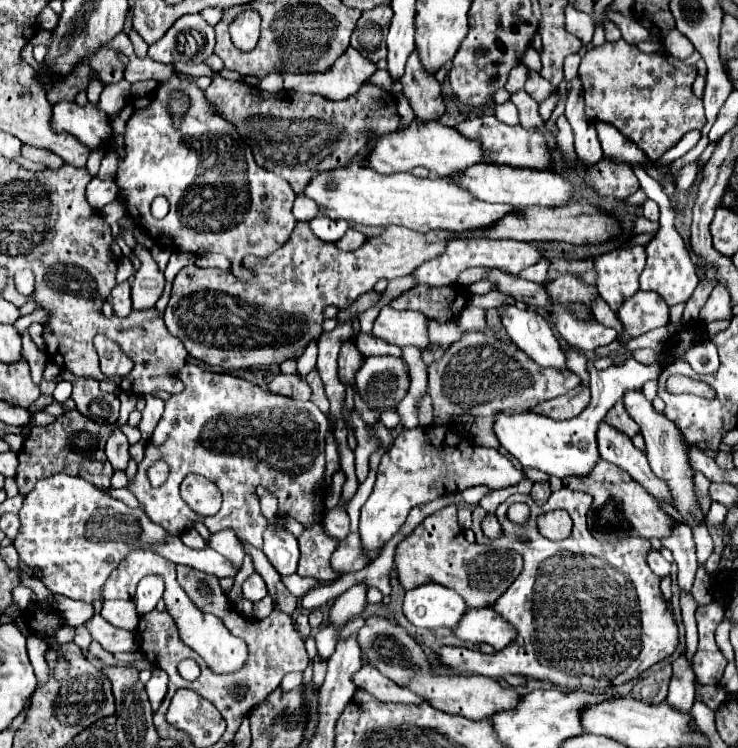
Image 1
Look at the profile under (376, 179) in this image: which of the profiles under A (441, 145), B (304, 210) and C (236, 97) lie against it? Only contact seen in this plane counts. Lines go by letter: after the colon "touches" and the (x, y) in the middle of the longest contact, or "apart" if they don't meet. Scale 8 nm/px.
A: touches (385, 173)
B: touches (313, 200)
C: touches (326, 169)

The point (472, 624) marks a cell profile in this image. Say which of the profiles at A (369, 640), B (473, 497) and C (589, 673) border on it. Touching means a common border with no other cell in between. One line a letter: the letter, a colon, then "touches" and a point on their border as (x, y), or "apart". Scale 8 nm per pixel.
A: apart
B: apart
C: touches (509, 624)

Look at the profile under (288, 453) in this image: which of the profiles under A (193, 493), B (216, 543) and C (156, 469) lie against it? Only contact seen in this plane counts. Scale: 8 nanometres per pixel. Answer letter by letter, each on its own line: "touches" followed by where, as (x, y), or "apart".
A: touches (189, 505)
B: touches (227, 529)
C: touches (166, 479)

